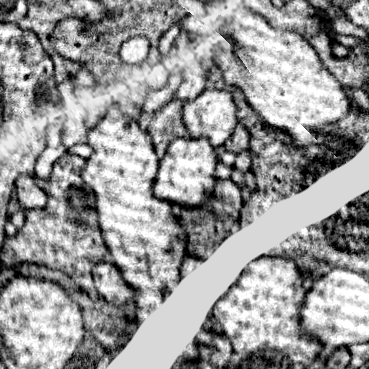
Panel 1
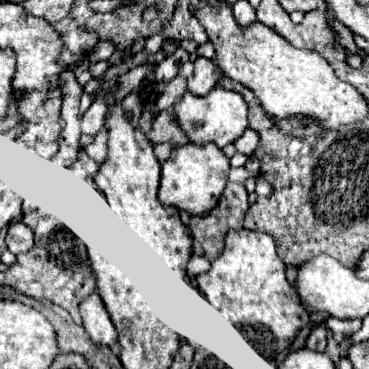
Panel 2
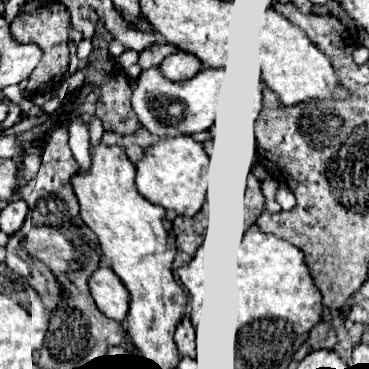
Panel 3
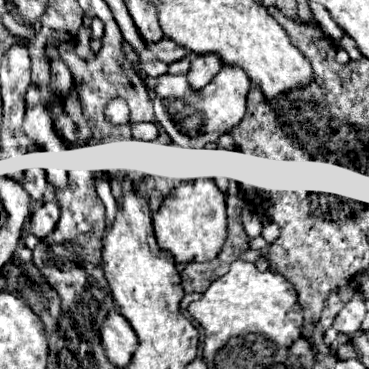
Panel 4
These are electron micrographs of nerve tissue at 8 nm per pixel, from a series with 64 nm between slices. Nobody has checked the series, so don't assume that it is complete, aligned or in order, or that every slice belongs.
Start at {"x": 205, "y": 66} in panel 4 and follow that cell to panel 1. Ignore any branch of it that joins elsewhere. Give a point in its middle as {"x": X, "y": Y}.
{"x": 194, "y": 81}

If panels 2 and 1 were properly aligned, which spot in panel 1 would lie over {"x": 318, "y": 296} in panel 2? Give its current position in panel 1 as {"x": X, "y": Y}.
{"x": 337, "y": 316}

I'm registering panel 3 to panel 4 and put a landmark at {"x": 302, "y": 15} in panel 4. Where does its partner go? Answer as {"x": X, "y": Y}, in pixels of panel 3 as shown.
{"x": 319, "y": 11}

